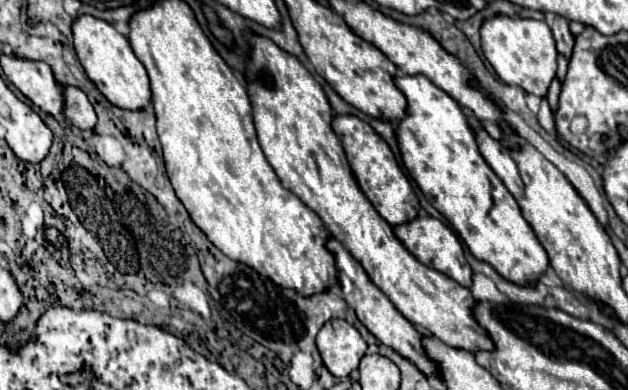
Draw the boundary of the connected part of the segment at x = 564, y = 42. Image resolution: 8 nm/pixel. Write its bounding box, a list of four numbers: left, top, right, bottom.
[550,16,574,58]

